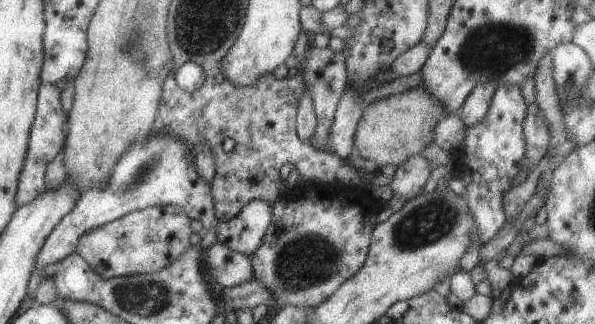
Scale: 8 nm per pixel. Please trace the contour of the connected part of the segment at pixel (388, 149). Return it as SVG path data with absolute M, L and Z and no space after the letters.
M423 86L381 98L364 109L355 130L353 151L362 159L374 162L378 168L400 166L406 159L422 156L423 150L427 151L433 144L436 123L447 114Z

